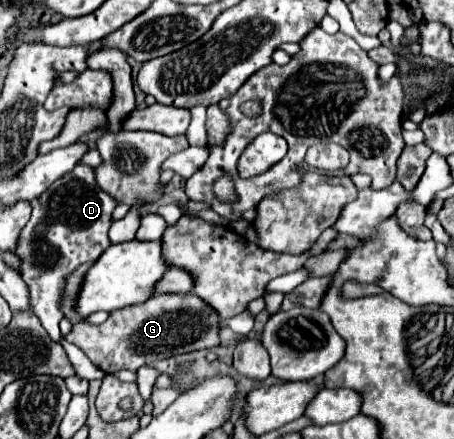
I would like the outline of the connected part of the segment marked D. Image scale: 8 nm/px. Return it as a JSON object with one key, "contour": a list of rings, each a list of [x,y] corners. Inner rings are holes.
{"contour":[[[78,165],[66,177],[60,177],[42,193],[32,199],[32,219],[22,229],[18,239],[16,255],[20,257],[20,277],[26,281],[30,291],[30,309],[40,319],[42,327],[54,341],[62,339],[58,323],[62,319],[62,293],[68,275],[84,263],[94,263],[112,243],[108,229],[112,225],[112,211],[118,201],[102,191],[96,183],[94,169]]]}

